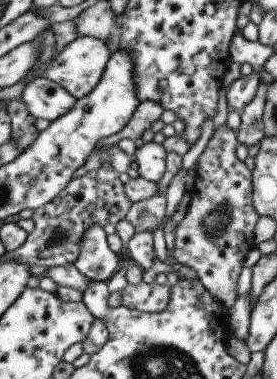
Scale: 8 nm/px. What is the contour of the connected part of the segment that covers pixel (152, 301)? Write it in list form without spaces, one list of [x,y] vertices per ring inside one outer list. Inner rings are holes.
[[[156,282],[140,283],[139,285],[128,284],[122,290],[123,306],[132,310],[141,310],[155,314],[165,311],[172,298],[172,287],[168,284]]]

